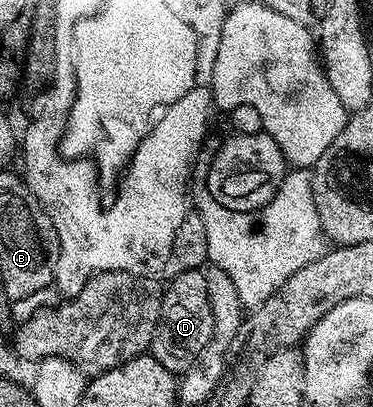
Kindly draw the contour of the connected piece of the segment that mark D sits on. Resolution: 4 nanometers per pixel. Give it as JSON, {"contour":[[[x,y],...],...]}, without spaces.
{"contour":[[[204,269],[183,272],[179,276],[168,279],[161,296],[161,315],[159,324],[155,328],[151,353],[163,368],[167,368],[174,376],[180,376],[190,370],[197,362],[197,357],[207,348],[213,335],[213,317],[211,316],[211,300],[207,296],[207,280]]]}

